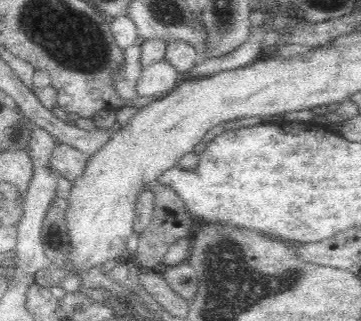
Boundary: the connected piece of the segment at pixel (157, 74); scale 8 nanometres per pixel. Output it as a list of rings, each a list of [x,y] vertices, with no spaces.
[[[153,62],[147,68],[141,70],[139,82],[137,82],[137,94],[143,98],[161,98],[169,92],[173,92],[179,84],[177,70],[167,62]]]

